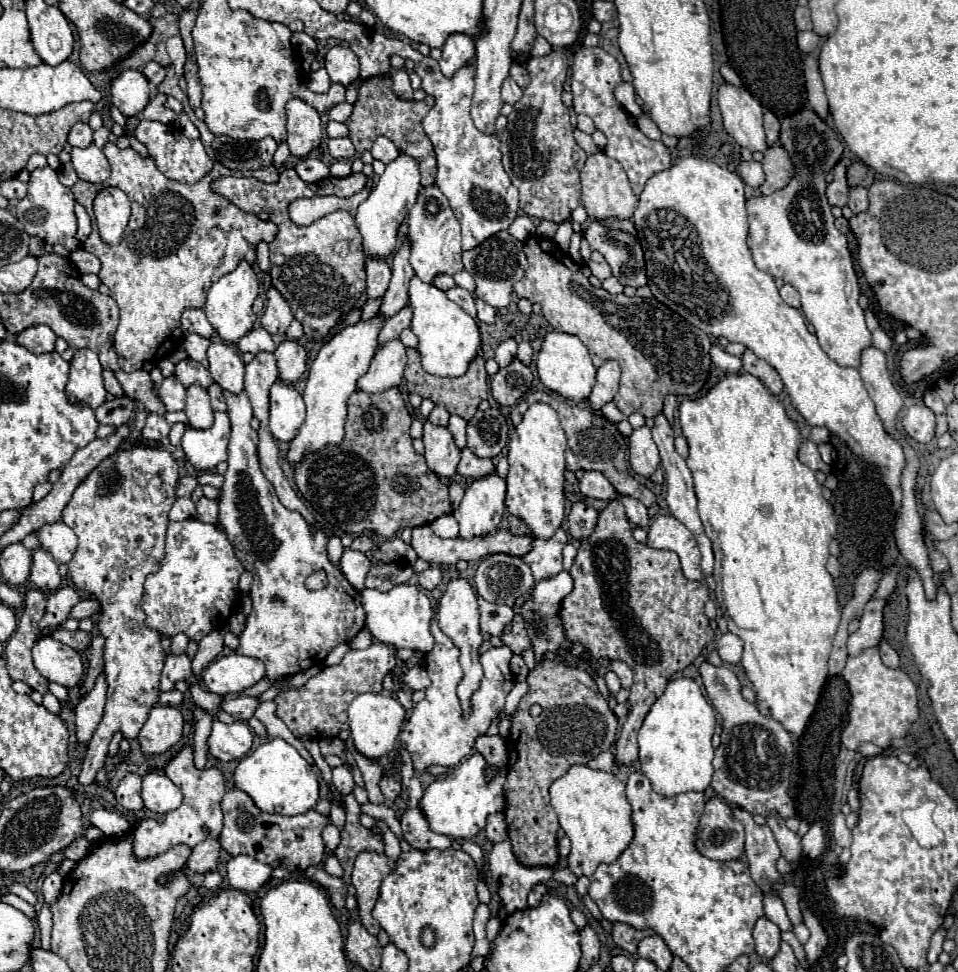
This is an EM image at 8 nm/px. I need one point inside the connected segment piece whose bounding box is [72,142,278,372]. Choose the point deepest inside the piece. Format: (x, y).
(181, 238)

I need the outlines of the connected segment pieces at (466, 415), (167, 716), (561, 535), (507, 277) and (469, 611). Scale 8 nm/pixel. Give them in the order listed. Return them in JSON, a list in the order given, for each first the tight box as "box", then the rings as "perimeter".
[{"box":[404,348,488,420],"perimeter":[[[408,348],[406,350],[408,354],[408,364],[406,364],[406,372],[404,372],[404,380],[406,380],[406,386],[410,390],[410,394],[420,394],[422,398],[428,398],[432,400],[434,404],[442,404],[446,406],[446,410],[450,414],[456,414],[456,416],[462,416],[464,420],[470,420],[480,404],[480,400],[484,400],[488,396],[488,374],[484,370],[484,358],[482,354],[478,354],[472,362],[470,362],[470,368],[464,376],[460,378],[440,378],[440,376],[432,376],[428,374],[422,364],[420,364],[420,354],[414,350],[414,348]]]},{"box":[138,704,184,756],"perimeter":[[[160,704],[154,706],[138,734],[140,750],[146,756],[158,756],[170,750],[174,744],[180,742],[182,726],[184,726],[184,718],[178,708],[160,706]]]},{"box":[524,528,568,580],"perimeter":[[[562,528],[556,530],[556,534],[548,540],[532,538],[530,552],[526,552],[524,562],[532,568],[534,580],[542,580],[548,576],[554,576],[562,570],[562,548],[568,542],[568,536]]]},{"box":[462,230,528,308],"perimeter":[[[506,230],[490,236],[482,244],[478,244],[478,248],[466,250],[462,260],[464,260],[466,272],[470,272],[476,280],[476,298],[482,298],[486,304],[494,308],[506,308],[510,304],[512,286],[524,276],[528,268],[526,256],[522,252],[522,242],[510,236]]]},{"box":[436,578,484,716],"perimeter":[[[456,578],[446,586],[446,592],[440,598],[436,618],[438,618],[440,630],[460,650],[460,664],[462,664],[462,670],[464,670],[464,678],[458,684],[458,700],[460,700],[460,706],[462,706],[462,716],[470,716],[470,704],[472,704],[470,700],[472,700],[472,694],[478,690],[478,684],[480,684],[484,672],[482,672],[482,666],[480,666],[480,652],[478,652],[478,648],[482,646],[482,632],[480,632],[480,626],[478,626],[480,614],[478,614],[478,604],[476,604],[474,590],[468,584],[468,580]]]}]

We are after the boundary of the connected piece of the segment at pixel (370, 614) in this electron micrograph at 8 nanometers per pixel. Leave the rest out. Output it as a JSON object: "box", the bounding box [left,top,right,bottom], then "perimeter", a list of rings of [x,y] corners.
{"box":[362,584,434,654],"perimeter":[[[398,584],[388,592],[364,588],[362,606],[366,610],[366,628],[380,642],[394,648],[418,650],[422,654],[428,654],[430,648],[434,648],[434,638],[430,634],[430,620],[434,616],[434,610],[428,596],[420,588],[412,584]]]}

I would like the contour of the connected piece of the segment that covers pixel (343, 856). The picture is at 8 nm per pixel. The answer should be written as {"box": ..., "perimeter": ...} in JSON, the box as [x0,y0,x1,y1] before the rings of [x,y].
{"box":[334,794,384,896],"perimeter":[[[354,794],[344,796],[344,802],[346,802],[346,824],[340,832],[342,842],[338,844],[334,854],[344,868],[342,880],[348,884],[348,896],[354,896],[354,886],[350,882],[350,874],[352,874],[352,866],[354,866],[356,856],[364,850],[382,854],[384,852],[384,842],[382,842],[382,836],[372,834],[372,830],[368,830],[360,824],[360,814],[362,812],[360,812],[360,804],[356,802]]]}

